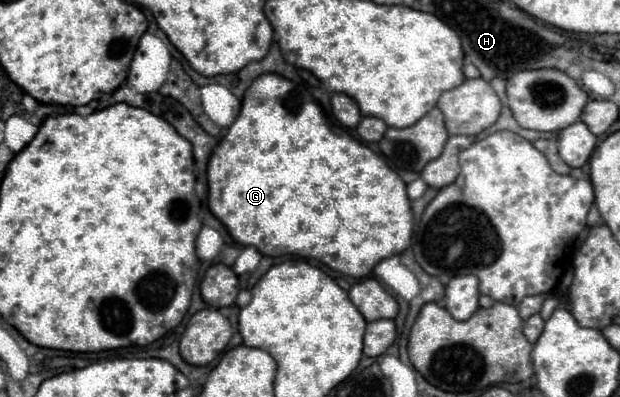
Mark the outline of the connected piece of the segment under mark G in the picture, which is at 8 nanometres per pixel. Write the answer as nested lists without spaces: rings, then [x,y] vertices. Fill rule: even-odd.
[[[265,73],[265,75],[257,77],[251,83],[251,87],[245,91],[243,107],[241,107],[241,113],[239,113],[237,121],[227,129],[225,137],[215,147],[215,151],[209,159],[209,171],[207,171],[209,209],[219,221],[223,221],[227,225],[231,237],[239,245],[253,245],[257,251],[261,251],[263,255],[269,257],[292,255],[301,259],[315,259],[329,265],[331,269],[335,269],[343,275],[351,275],[351,277],[357,277],[357,279],[369,277],[373,267],[381,259],[387,259],[391,255],[399,255],[411,243],[413,213],[409,217],[409,197],[407,197],[407,191],[405,191],[405,183],[401,181],[401,177],[397,172],[387,165],[383,157],[375,153],[373,149],[369,149],[368,145],[357,141],[355,137],[351,137],[345,131],[331,129],[325,115],[323,115],[323,111],[321,111],[321,107],[309,95],[311,93],[303,85],[297,85],[297,83],[285,79],[277,73]]]

